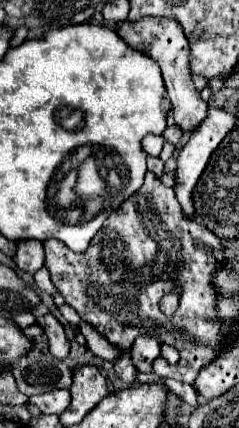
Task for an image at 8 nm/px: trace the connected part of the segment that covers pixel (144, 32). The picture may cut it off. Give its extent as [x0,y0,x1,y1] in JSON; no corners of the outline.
[117,18,207,132]

